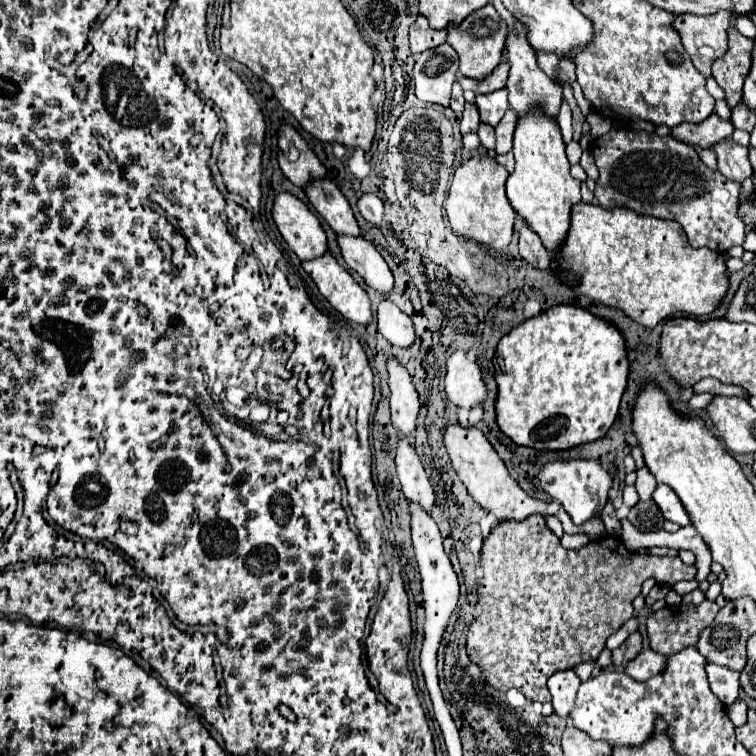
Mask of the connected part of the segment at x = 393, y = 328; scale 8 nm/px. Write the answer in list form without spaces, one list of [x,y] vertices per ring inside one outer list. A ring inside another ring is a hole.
[[[383,300],[379,304],[377,324],[379,324],[379,332],[393,346],[399,346],[399,348],[411,348],[413,346],[413,342],[415,342],[415,328],[413,328],[411,318],[407,314],[403,314],[389,300]]]

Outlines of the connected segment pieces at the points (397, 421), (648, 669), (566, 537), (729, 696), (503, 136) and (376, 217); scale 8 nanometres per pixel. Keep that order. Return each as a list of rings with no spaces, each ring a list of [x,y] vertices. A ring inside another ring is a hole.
[[[393,358],[387,360],[389,368],[389,386],[391,386],[391,420],[395,428],[411,438],[417,430],[417,416],[421,410],[419,394],[411,384],[409,372]]]
[[[647,648],[647,650],[641,650],[641,652],[625,666],[625,672],[627,672],[631,678],[643,682],[643,680],[647,680],[647,678],[651,678],[651,676],[663,672],[665,660],[667,660],[665,656],[661,656],[661,654],[653,652],[651,648]]]
[[[563,534],[563,538],[561,538],[563,548],[581,548],[581,546],[585,546],[587,542],[589,542],[589,538],[579,536],[579,534]]]
[[[707,664],[707,678],[713,694],[725,704],[731,706],[739,694],[739,672],[731,672],[729,668]]]
[[[509,108],[507,114],[501,118],[501,122],[495,126],[495,134],[497,134],[497,146],[495,146],[495,150],[497,150],[497,154],[507,154],[511,150],[515,122],[517,122],[517,114]]]
[[[363,194],[357,202],[357,208],[363,214],[363,218],[371,224],[379,224],[383,220],[383,202],[375,194]]]

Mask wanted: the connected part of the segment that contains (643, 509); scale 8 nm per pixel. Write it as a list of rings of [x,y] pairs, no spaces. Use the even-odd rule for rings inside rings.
[[[653,500],[639,502],[637,506],[633,506],[627,518],[641,532],[657,532],[663,528],[663,522],[665,522],[663,514],[659,512],[659,506],[655,506]]]

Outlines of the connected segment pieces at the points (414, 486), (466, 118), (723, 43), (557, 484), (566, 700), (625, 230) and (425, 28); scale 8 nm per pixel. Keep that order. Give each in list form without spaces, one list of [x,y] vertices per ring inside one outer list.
[[[407,440],[397,442],[395,464],[397,464],[399,480],[401,480],[401,490],[407,496],[407,500],[423,506],[423,510],[427,510],[431,514],[431,510],[437,504],[435,490],[425,474],[425,468],[423,468],[415,448]]]
[[[465,104],[463,110],[463,118],[461,118],[461,134],[469,134],[469,132],[477,132],[481,120],[479,120],[479,112],[475,104]]]
[[[719,10],[709,16],[679,14],[673,20],[673,28],[679,32],[687,54],[695,68],[707,78],[711,76],[711,64],[727,52],[727,28],[731,22],[729,10]]]
[[[551,460],[543,464],[539,472],[539,482],[543,490],[559,500],[567,514],[573,518],[575,524],[583,524],[585,520],[593,518],[607,502],[607,492],[611,488],[611,476],[609,472],[597,462],[597,460]]]
[[[563,670],[563,672],[555,672],[547,686],[551,690],[551,696],[553,696],[553,708],[555,708],[555,714],[563,720],[571,720],[571,710],[575,706],[575,694],[577,694],[577,688],[579,688],[581,680],[579,676],[573,672],[573,670]]]
[[[575,204],[569,234],[551,262],[565,288],[621,308],[645,328],[655,328],[675,312],[705,316],[715,310],[729,288],[723,254],[691,248],[675,220],[639,216],[629,208],[605,210],[599,204]]]
[[[417,16],[415,24],[411,26],[409,30],[409,40],[411,40],[411,50],[417,54],[417,52],[423,52],[423,50],[429,50],[429,48],[437,48],[445,42],[447,38],[447,30],[435,30],[429,26],[427,18],[425,16]]]

